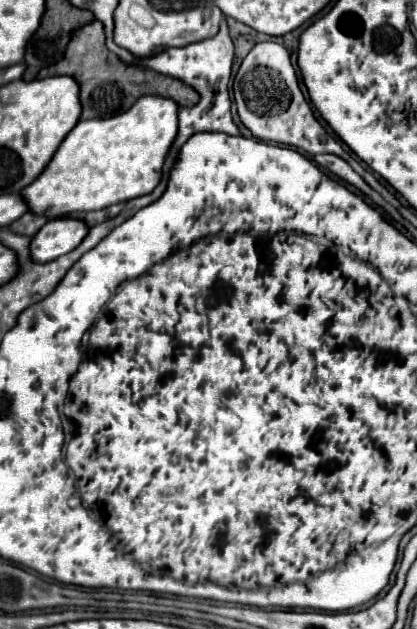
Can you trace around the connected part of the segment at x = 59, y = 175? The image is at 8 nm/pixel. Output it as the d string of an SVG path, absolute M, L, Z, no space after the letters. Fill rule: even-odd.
M144 96L116 118L80 120L64 138L40 178L22 190L34 214L64 216L82 210L102 210L150 194L160 178L168 150L178 134L178 106L168 98Z

